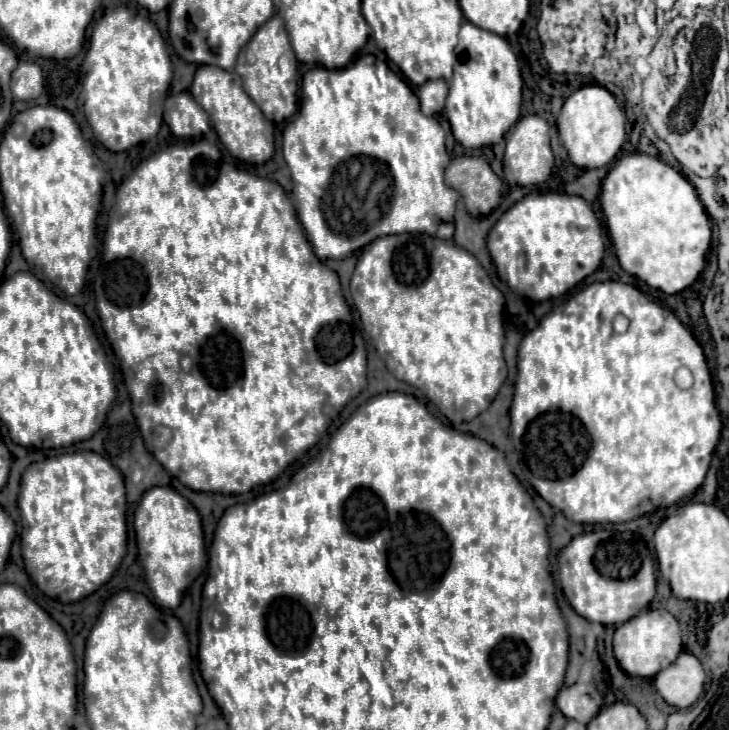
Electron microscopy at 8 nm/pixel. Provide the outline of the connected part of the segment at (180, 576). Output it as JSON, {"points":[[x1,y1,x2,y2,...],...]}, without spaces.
{"points":[[152,487,144,493,140,505,134,513,136,543,146,583,154,593,160,607,176,609,182,601,182,593,192,585,192,581,206,567,206,547,202,535,202,521,196,507,176,493,172,487]]}

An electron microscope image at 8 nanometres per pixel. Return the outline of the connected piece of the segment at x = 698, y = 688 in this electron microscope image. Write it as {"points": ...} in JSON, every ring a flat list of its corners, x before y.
{"points":[[682,653,670,667,654,677,654,685,668,705,678,709,690,707,704,691,706,673,692,653]]}

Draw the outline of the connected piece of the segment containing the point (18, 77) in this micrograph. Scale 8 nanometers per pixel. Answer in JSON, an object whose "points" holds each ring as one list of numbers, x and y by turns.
{"points":[[20,61,12,73,10,89,16,99,20,101,36,101,44,91,42,69,36,63]]}

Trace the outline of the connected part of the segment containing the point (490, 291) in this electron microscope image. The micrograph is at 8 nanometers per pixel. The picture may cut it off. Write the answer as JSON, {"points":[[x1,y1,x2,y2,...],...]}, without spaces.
{"points":[[412,233,386,235,382,239,374,239,374,243,366,245,362,249,362,255,360,255,356,269,352,273,352,279,350,279,350,291,352,291,354,305,360,313,364,331,370,335,378,355,382,357,388,371,396,379,406,381,406,383,414,385,416,389,420,389,430,399,430,403,434,403,440,409,440,413,450,419,452,425,472,421,476,415,480,415,482,411,486,411,490,407,490,403,494,401,498,389,502,387,502,383,506,379,506,361,504,361,504,353,502,353,502,347,504,347,504,327,502,327,504,297,496,289,496,285,490,281,488,273,484,271,484,267,478,263,478,259,472,253,458,247,454,241,442,241,438,237,430,237,430,235,424,235,424,233,422,235,412,235]]}

